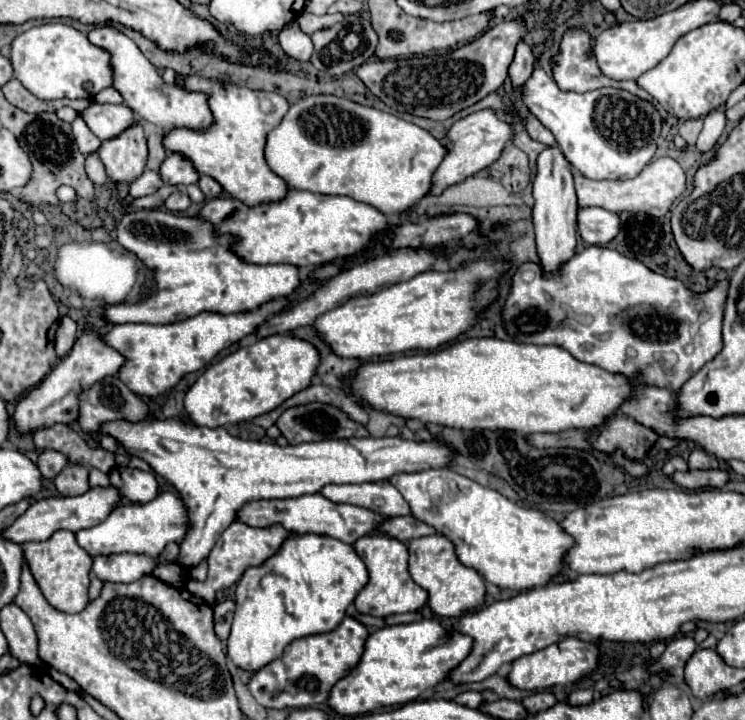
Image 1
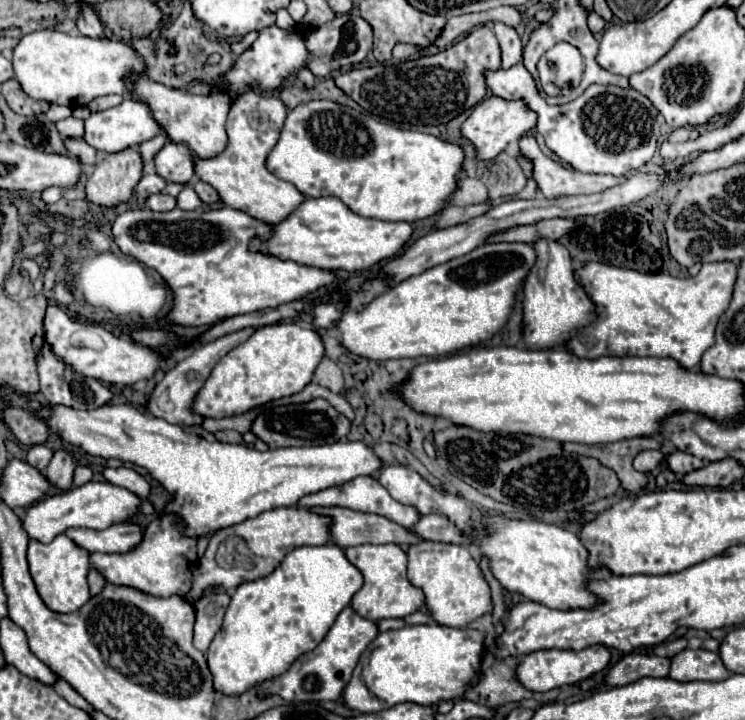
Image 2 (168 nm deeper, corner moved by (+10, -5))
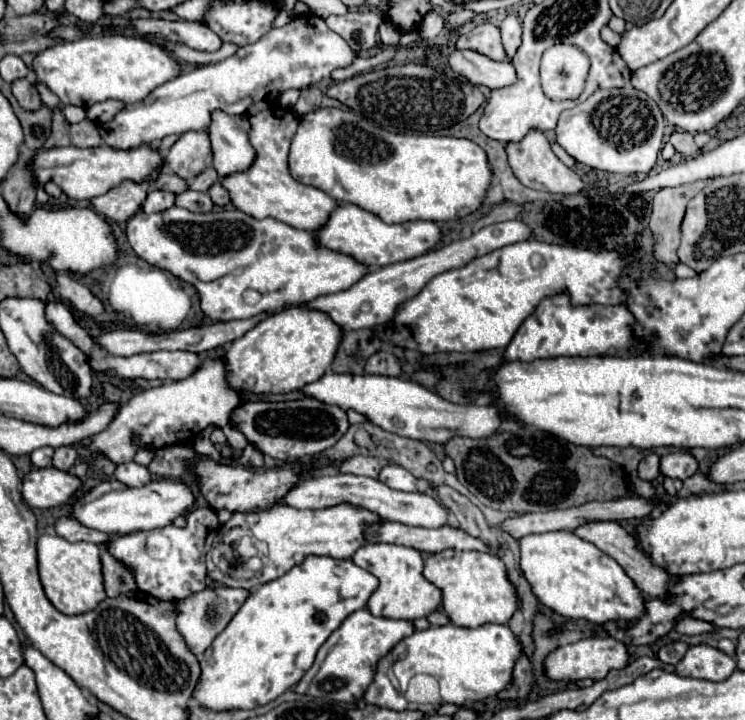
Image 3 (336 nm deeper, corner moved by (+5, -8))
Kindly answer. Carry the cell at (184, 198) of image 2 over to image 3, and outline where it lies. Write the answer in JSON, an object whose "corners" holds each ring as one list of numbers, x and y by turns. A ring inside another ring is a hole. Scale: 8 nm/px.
{"corners":[[187,189,187,191,183,191,183,193,177,195,175,205,177,205,177,207,183,207,183,209,189,209,189,211,193,211,193,213,207,213,207,211,211,211,213,201,209,199,207,193]]}

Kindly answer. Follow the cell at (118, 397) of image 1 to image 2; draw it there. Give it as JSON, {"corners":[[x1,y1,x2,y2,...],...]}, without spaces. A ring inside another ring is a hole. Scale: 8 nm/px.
{"corners":[[44,344,44,348,40,350,40,356,36,356,36,368,38,368,38,376,40,376,40,392,44,394,44,398,50,404,64,404,64,406,72,406,72,408,80,408,80,410,92,410,98,406,104,406,112,394,106,386,102,386,98,380,94,378,86,378,82,374,78,374,72,366,64,364,50,348,50,344]]}

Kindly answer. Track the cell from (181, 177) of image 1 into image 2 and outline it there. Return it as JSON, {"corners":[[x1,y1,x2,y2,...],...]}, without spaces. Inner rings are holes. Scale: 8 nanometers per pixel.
{"corners":[[168,142,156,156,156,172,166,182,186,184,194,176,194,152,180,142]]}

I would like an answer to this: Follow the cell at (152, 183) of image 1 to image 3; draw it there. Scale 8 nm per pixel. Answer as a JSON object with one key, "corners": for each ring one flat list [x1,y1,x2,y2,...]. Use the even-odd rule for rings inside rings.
{"corners":[[161,173,161,175,155,177,155,181,153,181,151,187,159,189,159,191,169,191,169,193,181,193,181,191,187,189,187,183,181,177,177,177,177,175]]}

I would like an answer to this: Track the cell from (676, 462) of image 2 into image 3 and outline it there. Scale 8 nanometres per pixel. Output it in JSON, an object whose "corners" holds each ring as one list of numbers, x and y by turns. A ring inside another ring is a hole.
{"corners":[[677,451,677,453,669,453,669,455,661,457,661,473,665,477,685,481,687,477,695,475,697,471,699,471,699,463,691,453]]}

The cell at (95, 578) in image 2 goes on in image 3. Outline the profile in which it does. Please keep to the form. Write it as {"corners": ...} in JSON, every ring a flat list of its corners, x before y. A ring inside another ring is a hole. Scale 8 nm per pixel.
{"corners":[[101,551,101,563,103,563,103,581,107,597,117,597,121,593,137,589,131,571,125,569,121,563,117,563,117,559,113,559,107,551]]}

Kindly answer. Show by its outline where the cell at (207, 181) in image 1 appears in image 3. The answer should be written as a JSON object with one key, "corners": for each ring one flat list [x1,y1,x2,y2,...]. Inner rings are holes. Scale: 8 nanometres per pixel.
{"corners":[[213,183,207,193,209,193,209,197,211,197,211,201,213,201,215,205,221,205,221,207,229,205,229,193,221,187,221,183]]}

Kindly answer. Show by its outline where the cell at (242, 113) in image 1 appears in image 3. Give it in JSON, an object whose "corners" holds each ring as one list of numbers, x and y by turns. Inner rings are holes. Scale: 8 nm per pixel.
{"corners":[[265,107,263,111,249,117,249,123,251,123,249,143,255,149,253,165,241,173,221,177,221,185,229,191,231,203,239,211,255,219,273,217,295,229,315,231,317,227,321,227,321,223,325,223,325,219,329,217,329,211,333,211,337,203,323,191,303,185,289,175,287,153,289,153,291,137,297,131,297,115,293,115,289,109]]}

